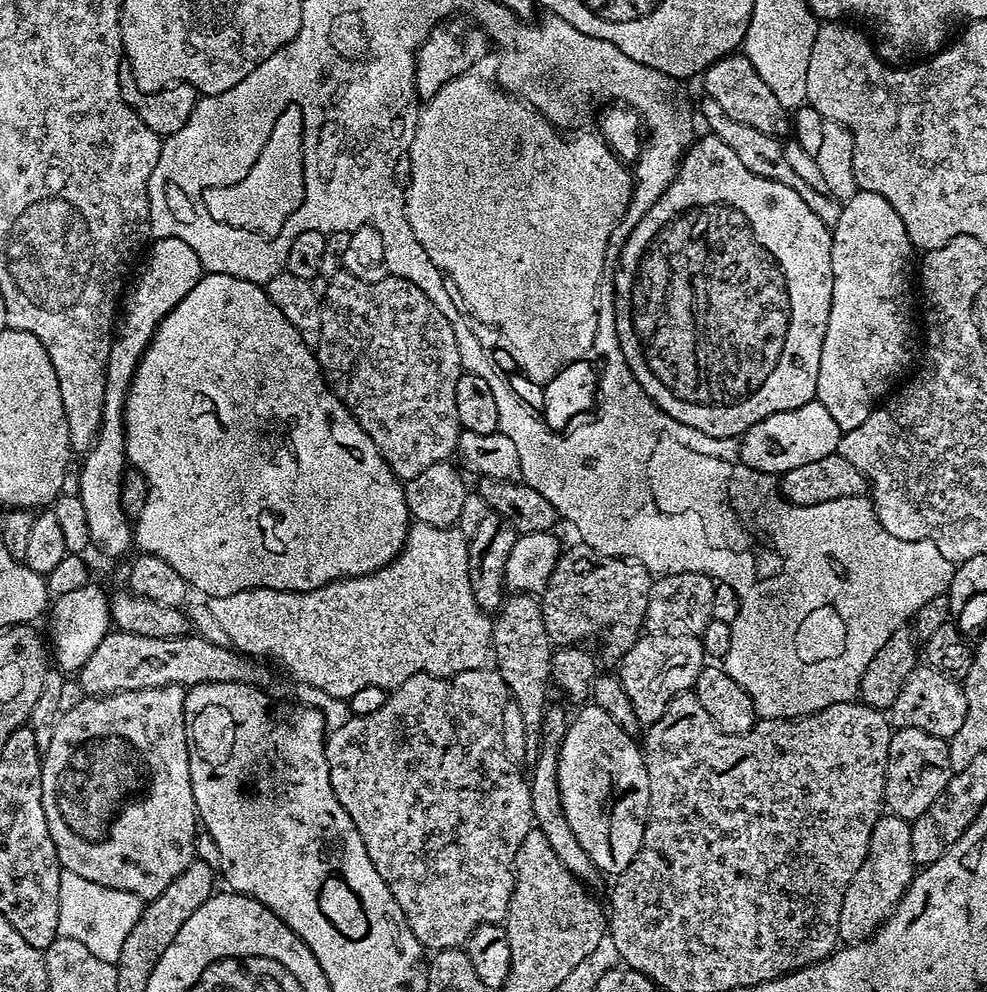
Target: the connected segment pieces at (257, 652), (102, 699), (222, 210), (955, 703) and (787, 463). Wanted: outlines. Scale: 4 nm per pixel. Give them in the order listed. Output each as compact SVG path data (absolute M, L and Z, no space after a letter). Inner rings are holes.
M413 523L408 530L408 541L404 548L384 568L371 572L365 576L347 576L344 580L336 580L332 584L322 586L318 590L309 592L283 592L282 590L242 590L238 594L228 594L226 598L211 597L207 601L215 621L222 626L223 632L229 638L231 647L239 653L249 657L267 658L273 656L280 664L285 664L292 671L292 676L300 684L309 684L328 696L356 696L363 688L388 688L395 690L400 684L406 682L411 676L425 672L431 676L453 676L462 674L466 670L482 670L492 668L496 650L492 645L493 617L483 612L474 598L474 590L470 582L470 550L468 549L469 537L463 536L459 527L435 528L429 524Z
M176 684L164 685L158 689L144 689L134 690L133 692L116 692L112 695L98 696L95 698L81 698L72 709L65 711L61 715L60 720L54 726L54 738L50 738L50 746L43 749L42 759L44 765L42 766L42 810L46 814L46 826L50 830L50 838L54 838L54 850L60 859L60 867L63 871L73 872L78 874L81 878L86 878L90 882L98 882L100 888L113 888L114 890L126 890L130 894L134 894L142 901L153 900L158 898L166 890L168 886L184 870L186 866L190 866L196 852L196 828L198 832L198 817L196 814L196 803L194 802L194 790L190 786L190 762L188 761L188 731L184 725L184 697L186 695L185 689Z
M297 104L290 105L286 110L282 110L282 114L278 114L276 120L271 121L270 127L272 128L268 132L268 137L264 140L264 145L260 148L260 153L255 156L251 163L248 164L248 173L244 176L233 179L230 186L222 186L221 188L211 188L204 192L204 201L206 202L206 211L210 213L210 218L214 218L214 222L218 222L222 226L230 226L233 230L246 230L247 232L252 232L255 236L261 238L275 238L285 231L284 223L288 219L291 221L293 217L299 213L300 203L304 201L304 115L302 110L297 106Z
M918 666L906 678L906 686L902 686L902 694L898 694L898 702L890 710L890 719L896 728L917 728L926 730L926 734L950 738L962 730L967 709L964 685L957 677L942 674L931 666Z
M815 399L794 410L767 416L762 422L747 428L738 440L738 459L741 464L759 472L783 474L798 470L798 466L806 466L808 462L818 462L820 458L833 455L840 447L841 435L842 429L838 422L834 422L830 410L819 399Z

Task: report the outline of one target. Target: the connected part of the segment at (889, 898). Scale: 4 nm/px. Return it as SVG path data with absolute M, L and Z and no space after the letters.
M895 814L881 815L874 828L868 856L858 874L854 874L844 895L840 915L841 941L850 945L858 943L859 940L867 940L881 924L885 924L907 894L917 872L918 865L912 849L911 823Z

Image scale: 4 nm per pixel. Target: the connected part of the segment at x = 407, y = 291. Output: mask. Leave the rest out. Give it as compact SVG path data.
M341 270L337 276L331 277L327 284L328 293L325 291L322 296L324 305L322 310L322 334L320 335L320 344L314 350L316 361L320 364L320 369L324 371L324 381L328 383L332 393L347 406L350 414L354 414L354 418L360 423L362 430L366 430L366 434L370 434L374 446L378 446L382 458L386 458L390 470L394 470L394 474L400 477L401 481L410 481L418 474L422 474L422 470L426 470L435 464L445 463L451 457L448 455L451 452L453 455L457 451L462 431L458 416L457 399L455 398L462 369L460 367L460 355L458 354L458 338L454 338L454 326L449 313L447 311L444 313L440 309L443 307L437 301L426 298L426 294L422 294L422 290L418 290L418 286L414 286L408 280L403 280L397 276L388 275L382 282L367 284L351 276L349 272Z

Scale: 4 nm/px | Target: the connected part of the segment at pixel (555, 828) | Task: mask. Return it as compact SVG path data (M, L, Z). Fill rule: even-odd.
M544 740L540 744L540 753L536 756L536 769L530 772L530 787L532 790L532 819L535 827L546 838L550 838L550 846L562 858L562 862L572 874L584 881L585 885L593 886L602 879L602 873L596 863L586 854L584 847L578 842L578 838L570 830L568 818L564 813L562 798L560 797L559 782L560 740Z

